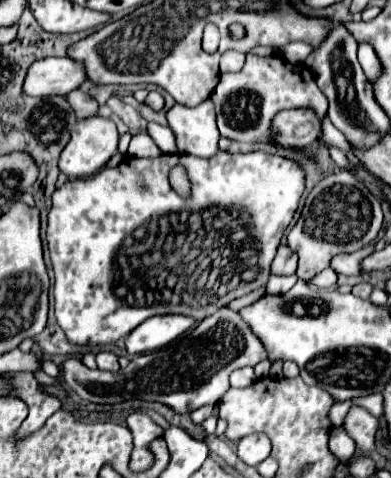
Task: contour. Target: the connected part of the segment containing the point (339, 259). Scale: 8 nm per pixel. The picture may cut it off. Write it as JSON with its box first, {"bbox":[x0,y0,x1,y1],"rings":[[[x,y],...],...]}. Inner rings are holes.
{"bbox":[331,248,369,276],"rings":[[[361,248],[353,254],[343,254],[343,256],[335,256],[331,260],[331,268],[337,274],[345,274],[345,276],[361,276],[361,260],[365,258],[365,250],[369,248]]]}

